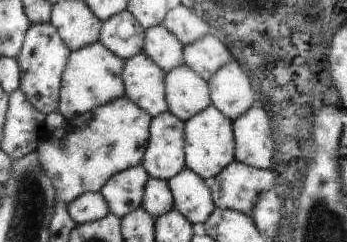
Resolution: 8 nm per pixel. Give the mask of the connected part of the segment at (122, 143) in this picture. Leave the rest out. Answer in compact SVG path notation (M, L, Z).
M118 98L88 113L77 114L70 120L65 119L38 147L42 163L57 187L59 203L67 206L86 192L99 192L114 174L142 164L145 152L148 151L150 125L150 114L127 98Z

